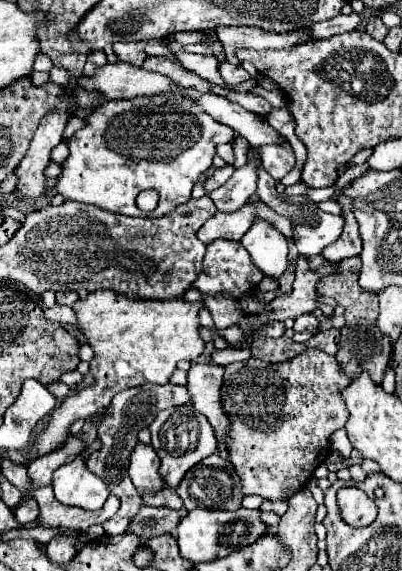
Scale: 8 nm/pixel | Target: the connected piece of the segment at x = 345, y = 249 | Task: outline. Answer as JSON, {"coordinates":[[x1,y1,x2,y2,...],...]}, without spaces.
{"coordinates":[[338,197,338,203,342,205,342,211,344,211,344,231,340,235,338,241,334,241,332,245,328,245,322,255,330,261,330,263,338,263,340,259,346,259,346,257,354,257,354,255,360,255,362,251,362,239,358,235,358,223,352,215,352,201,350,199,344,199,344,197]]}

